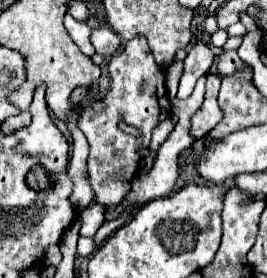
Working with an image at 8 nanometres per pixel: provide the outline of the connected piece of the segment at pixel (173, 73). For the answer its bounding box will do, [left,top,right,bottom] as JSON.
[167,63,183,99]

